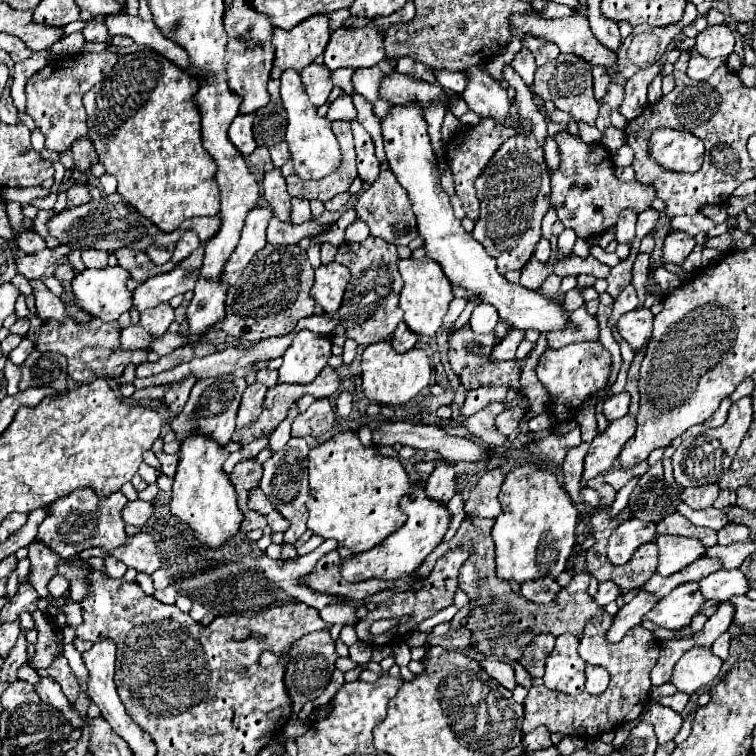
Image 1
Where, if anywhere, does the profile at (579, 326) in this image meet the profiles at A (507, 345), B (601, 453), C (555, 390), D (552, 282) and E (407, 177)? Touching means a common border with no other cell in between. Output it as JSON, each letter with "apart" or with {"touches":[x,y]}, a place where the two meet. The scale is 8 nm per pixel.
{"A":"apart","B":"apart","C":{"touches":[572,342]},"D":"apart","E":{"touches":[563,328]}}

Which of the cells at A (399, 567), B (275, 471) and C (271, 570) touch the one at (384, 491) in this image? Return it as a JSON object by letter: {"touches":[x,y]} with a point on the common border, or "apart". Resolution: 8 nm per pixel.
{"A":{"touches":[396,529]},"B":{"touches":[308,489]},"C":{"touches":[334,540]}}

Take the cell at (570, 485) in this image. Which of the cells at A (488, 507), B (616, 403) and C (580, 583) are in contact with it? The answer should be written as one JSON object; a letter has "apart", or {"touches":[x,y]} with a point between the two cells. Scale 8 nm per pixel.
{"A":"apart","B":"apart","C":"apart"}

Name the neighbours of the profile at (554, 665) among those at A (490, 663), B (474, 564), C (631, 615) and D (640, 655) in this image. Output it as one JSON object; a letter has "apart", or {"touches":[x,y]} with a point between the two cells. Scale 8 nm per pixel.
{"A":"apart","B":{"touches":[568,633]},"C":"apart","D":{"touches":[561,691]}}

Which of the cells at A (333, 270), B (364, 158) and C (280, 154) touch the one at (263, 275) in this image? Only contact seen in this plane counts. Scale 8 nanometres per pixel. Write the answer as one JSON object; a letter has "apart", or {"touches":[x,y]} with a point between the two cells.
{"A":{"touches":[310,288]},"B":"apart","C":"apart"}

